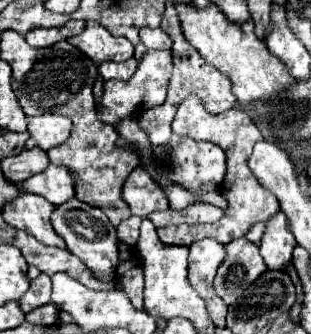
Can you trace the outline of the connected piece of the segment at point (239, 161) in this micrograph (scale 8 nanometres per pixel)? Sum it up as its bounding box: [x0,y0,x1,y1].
[158,95,278,245]

